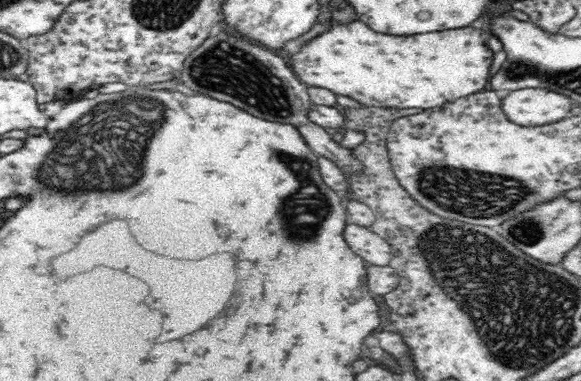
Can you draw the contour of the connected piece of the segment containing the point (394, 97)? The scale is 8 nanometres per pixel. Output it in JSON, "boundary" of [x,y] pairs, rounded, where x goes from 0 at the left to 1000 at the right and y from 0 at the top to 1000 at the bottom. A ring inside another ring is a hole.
{"boundary":[[[609,52],[592,68],[578,63],[558,89],[530,105],[513,136],[499,142],[499,163],[501,181],[528,228],[565,231],[577,249],[599,252],[630,281],[747,283],[836,231],[843,199],[840,184],[849,160],[849,136],[840,126],[842,100],[843,89],[819,73],[737,84],[719,94],[671,94],[644,84],[627,58]]]}

